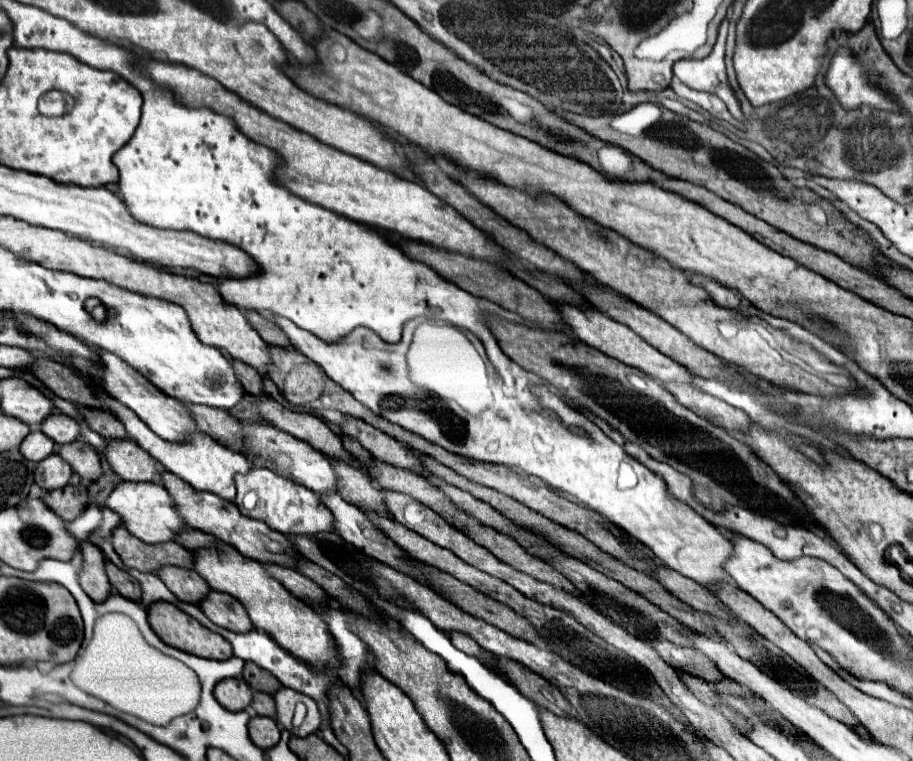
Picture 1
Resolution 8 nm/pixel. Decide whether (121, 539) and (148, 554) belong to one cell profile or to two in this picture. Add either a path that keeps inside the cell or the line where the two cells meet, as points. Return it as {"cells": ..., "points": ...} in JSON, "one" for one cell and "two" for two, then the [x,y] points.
{"cells":"one","points":[[135,547]]}

